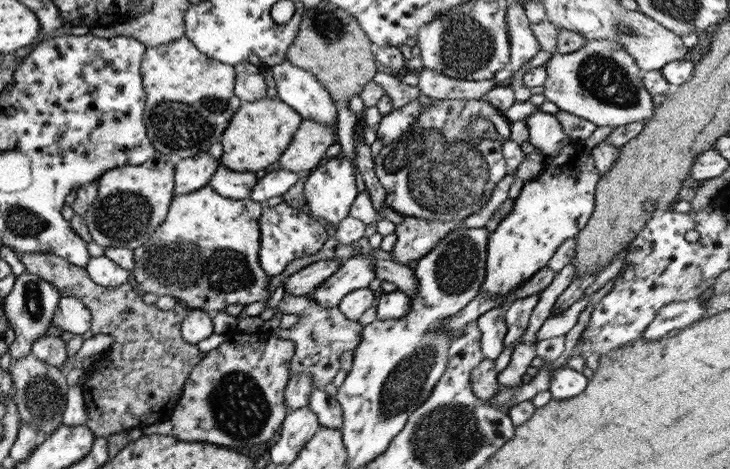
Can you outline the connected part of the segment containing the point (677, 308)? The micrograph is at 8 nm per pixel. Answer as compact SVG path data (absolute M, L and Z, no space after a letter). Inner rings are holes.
M699 296L692 300L682 302L671 302L656 314L654 320L646 327L643 338L654 341L666 336L670 330L685 329L694 324L697 320L708 317L708 307L706 301L702 301Z

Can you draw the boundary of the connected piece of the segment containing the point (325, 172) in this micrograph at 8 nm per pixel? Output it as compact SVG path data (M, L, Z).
M342 156L333 159L326 159L316 167L304 184L304 200L306 200L310 218L326 220L337 227L341 220L344 220L350 212L352 203L359 193L356 189L354 167Z

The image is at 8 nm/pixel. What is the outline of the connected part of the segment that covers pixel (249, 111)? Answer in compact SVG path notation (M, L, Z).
M265 97L262 100L246 103L233 114L229 125L221 136L220 144L222 144L223 152L220 164L224 165L226 169L235 172L252 172L256 173L259 170L266 169L280 159L283 152L291 143L294 133L299 130L299 126L303 117L298 114L296 110L288 106L286 102L282 101L280 97Z

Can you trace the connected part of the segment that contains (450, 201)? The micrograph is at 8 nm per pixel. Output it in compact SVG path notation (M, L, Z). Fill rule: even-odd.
M444 100L436 101L428 107L421 107L420 116L403 134L392 148L392 154L382 152L382 168L376 156L374 171L380 178L380 184L386 191L385 203L392 210L401 213L404 217L416 216L428 220L463 220L471 214L480 212L496 188L496 184L508 174L506 160L502 155L502 143L510 140L511 121L502 111L494 108L488 101L483 100ZM483 116L491 120L499 131L499 138L494 142L482 140L471 135L467 128L473 118Z

